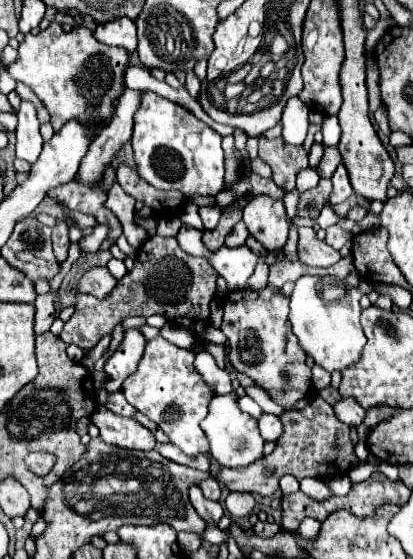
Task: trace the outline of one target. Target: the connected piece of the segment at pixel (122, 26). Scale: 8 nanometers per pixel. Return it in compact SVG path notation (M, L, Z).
M118 17L106 23L100 23L94 31L94 37L106 45L118 45L128 49L130 53L136 51L136 23L128 17Z

